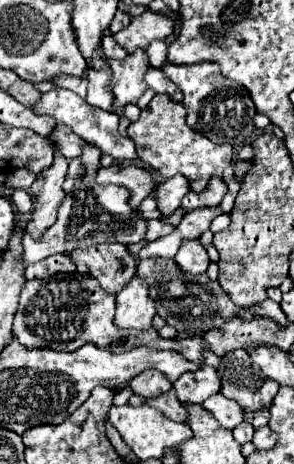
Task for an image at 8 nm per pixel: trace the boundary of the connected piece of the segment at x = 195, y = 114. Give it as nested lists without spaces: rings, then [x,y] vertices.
[[[212,62],[202,64],[190,64],[190,66],[174,66],[164,64],[162,72],[184,92],[182,104],[188,110],[186,122],[192,130],[200,132],[202,136],[210,138],[216,144],[232,144],[242,146],[248,142],[248,138],[254,134],[254,116],[256,106],[244,86],[240,86],[234,80],[228,80],[220,74],[220,66]]]

